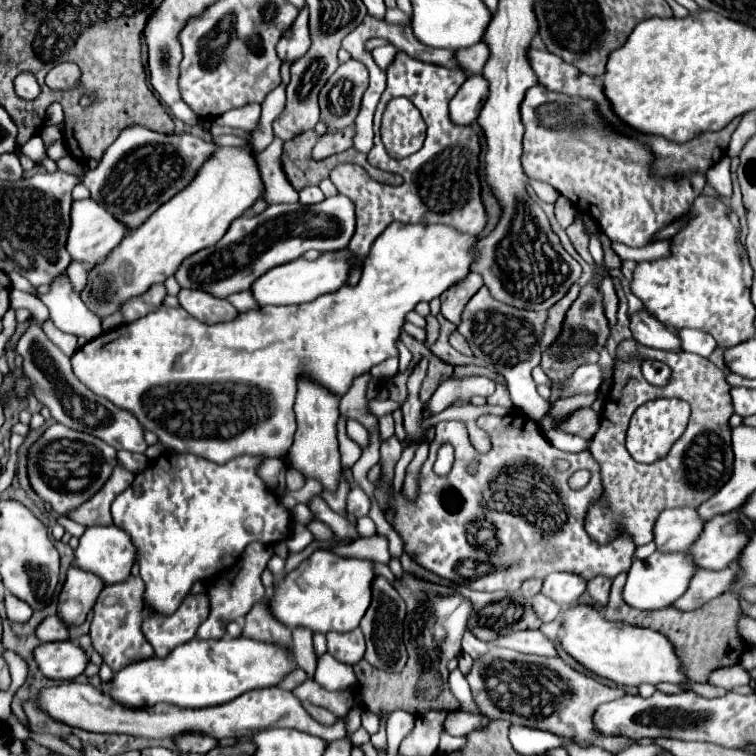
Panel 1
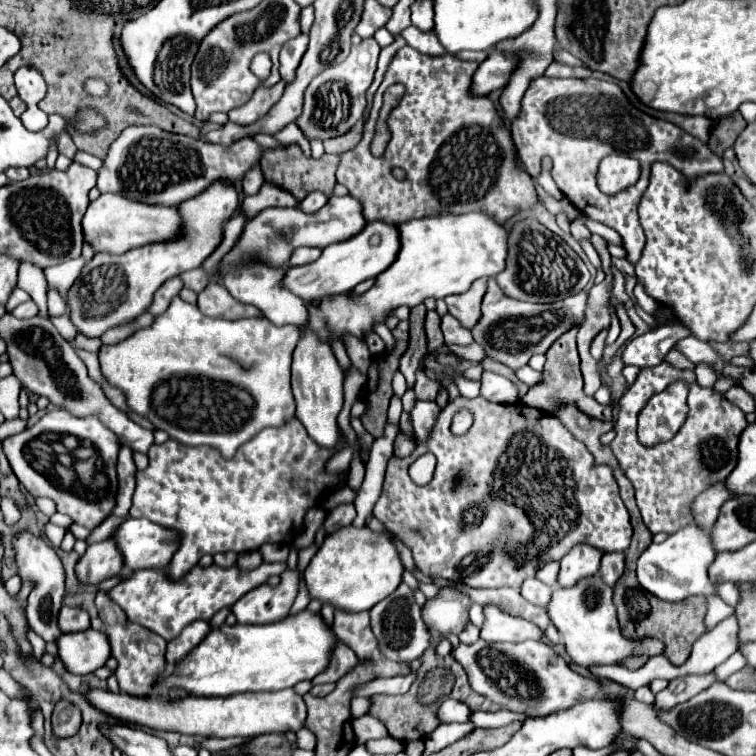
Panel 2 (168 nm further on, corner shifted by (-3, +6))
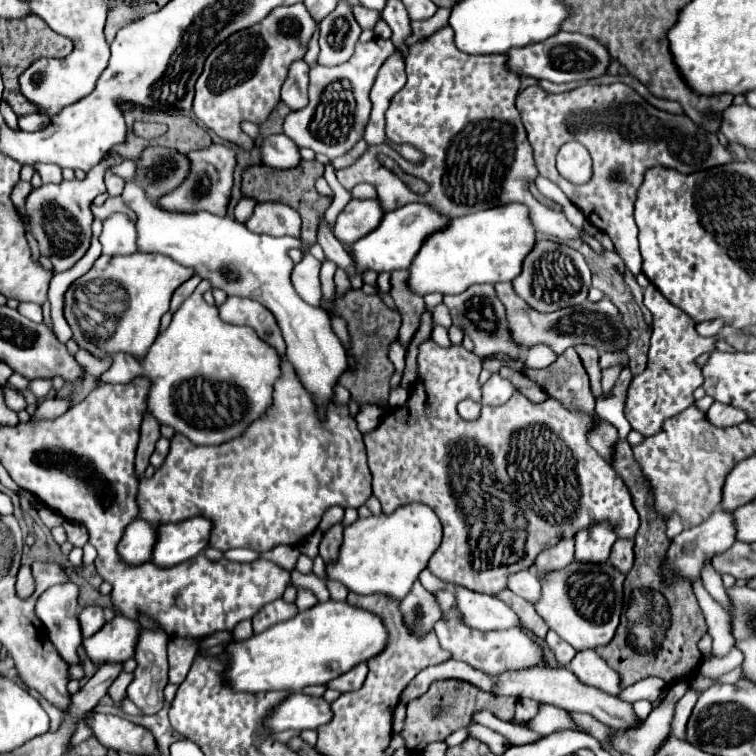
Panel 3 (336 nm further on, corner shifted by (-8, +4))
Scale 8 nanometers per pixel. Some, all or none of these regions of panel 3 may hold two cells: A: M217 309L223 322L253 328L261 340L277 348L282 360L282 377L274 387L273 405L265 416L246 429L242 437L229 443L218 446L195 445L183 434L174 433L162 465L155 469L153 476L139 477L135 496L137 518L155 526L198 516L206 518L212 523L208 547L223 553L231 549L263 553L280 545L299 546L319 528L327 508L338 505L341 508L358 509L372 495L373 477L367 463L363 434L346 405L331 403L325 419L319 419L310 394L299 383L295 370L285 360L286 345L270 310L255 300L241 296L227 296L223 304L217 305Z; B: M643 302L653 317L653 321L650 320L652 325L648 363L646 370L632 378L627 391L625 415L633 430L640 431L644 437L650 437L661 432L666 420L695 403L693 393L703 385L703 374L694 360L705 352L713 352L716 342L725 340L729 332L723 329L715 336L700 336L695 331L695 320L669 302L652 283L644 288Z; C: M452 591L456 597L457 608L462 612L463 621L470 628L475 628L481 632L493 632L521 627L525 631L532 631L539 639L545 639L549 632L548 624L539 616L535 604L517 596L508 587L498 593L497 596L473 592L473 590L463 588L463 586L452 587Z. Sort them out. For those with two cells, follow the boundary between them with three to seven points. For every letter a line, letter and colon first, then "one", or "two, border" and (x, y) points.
A: one
B: one
C: two, border (496, 596), (518, 616), (521, 626)

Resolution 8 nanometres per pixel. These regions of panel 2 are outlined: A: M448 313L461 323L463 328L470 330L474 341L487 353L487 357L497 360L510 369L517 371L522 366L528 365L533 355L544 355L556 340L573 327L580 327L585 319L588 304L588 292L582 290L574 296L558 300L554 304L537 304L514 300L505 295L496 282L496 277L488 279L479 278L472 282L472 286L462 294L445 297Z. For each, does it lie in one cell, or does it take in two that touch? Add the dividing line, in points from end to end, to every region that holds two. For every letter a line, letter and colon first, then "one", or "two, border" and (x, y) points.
A: two, border (488, 279), (485, 293), (481, 298), (481, 315), (471, 331)

